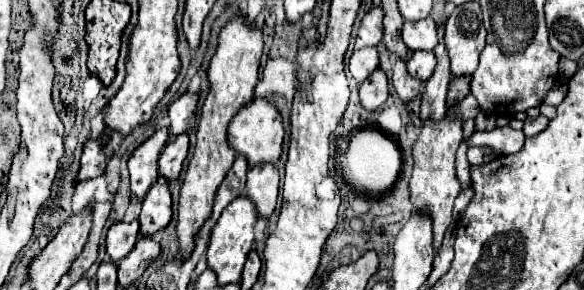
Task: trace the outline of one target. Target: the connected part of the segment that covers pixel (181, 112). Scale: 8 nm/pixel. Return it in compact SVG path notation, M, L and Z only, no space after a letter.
M183 94L169 106L169 136L189 132L197 118L197 94Z

